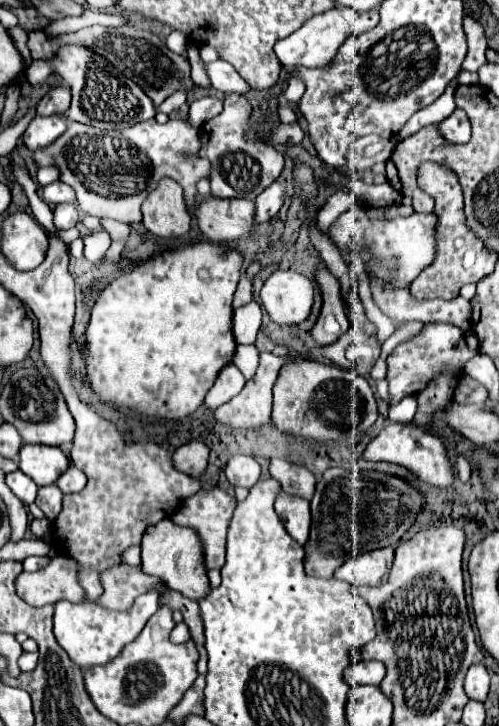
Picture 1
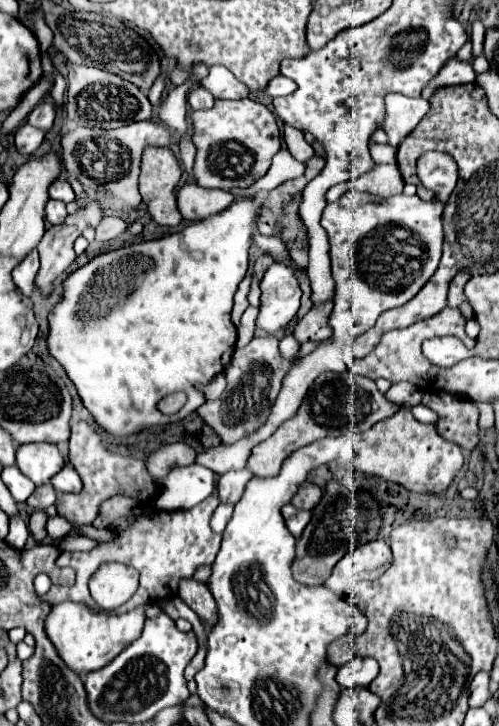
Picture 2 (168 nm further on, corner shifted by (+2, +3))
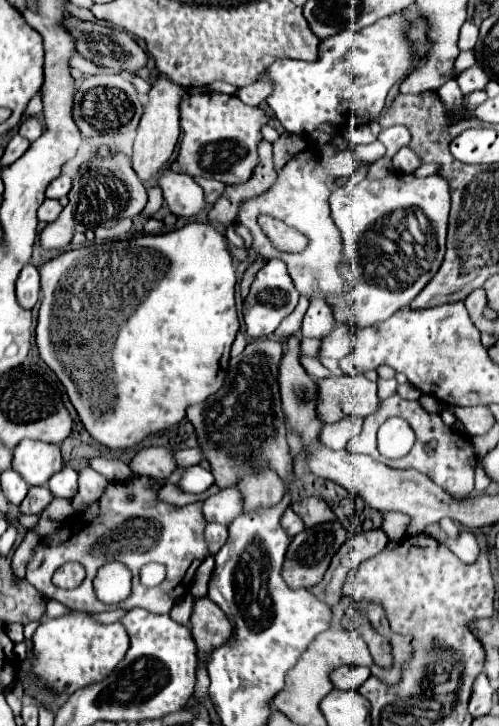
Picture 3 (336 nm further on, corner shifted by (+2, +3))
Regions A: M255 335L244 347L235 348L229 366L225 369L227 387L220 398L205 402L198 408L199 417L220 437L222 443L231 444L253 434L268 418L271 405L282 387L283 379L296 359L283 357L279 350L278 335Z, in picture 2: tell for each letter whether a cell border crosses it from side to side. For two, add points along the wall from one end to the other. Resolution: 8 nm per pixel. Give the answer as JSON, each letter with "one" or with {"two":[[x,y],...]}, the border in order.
{"A":"one"}

